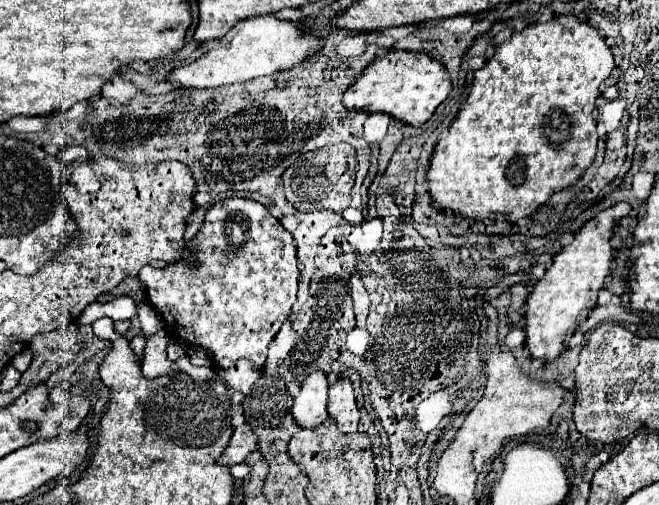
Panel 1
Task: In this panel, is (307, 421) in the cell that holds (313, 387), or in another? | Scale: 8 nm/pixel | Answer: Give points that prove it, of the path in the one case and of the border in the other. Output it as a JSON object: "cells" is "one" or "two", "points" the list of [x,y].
{"cells":"one","points":[[305,401]]}

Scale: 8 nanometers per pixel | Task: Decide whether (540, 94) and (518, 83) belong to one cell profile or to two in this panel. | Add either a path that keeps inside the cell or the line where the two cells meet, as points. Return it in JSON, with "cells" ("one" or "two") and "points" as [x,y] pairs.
{"cells":"one","points":[[540,93],[531,89]]}

